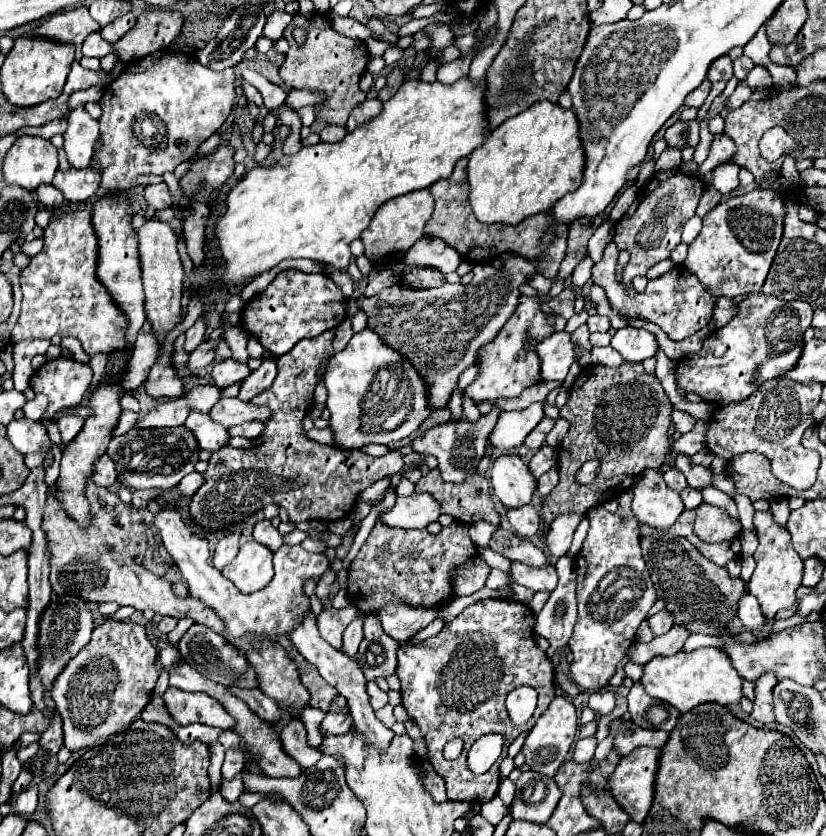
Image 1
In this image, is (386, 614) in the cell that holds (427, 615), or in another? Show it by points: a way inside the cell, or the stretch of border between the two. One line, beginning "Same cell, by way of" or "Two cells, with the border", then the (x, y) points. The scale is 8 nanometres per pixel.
Same cell, by way of (405, 616)

